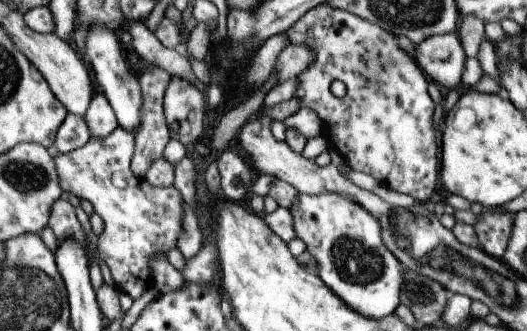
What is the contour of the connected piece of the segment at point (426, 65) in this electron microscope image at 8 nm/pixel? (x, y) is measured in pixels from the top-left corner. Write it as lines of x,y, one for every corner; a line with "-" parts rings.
455,32
431,35
413,47
413,59
427,79
443,88
464,88
460,82
466,56

